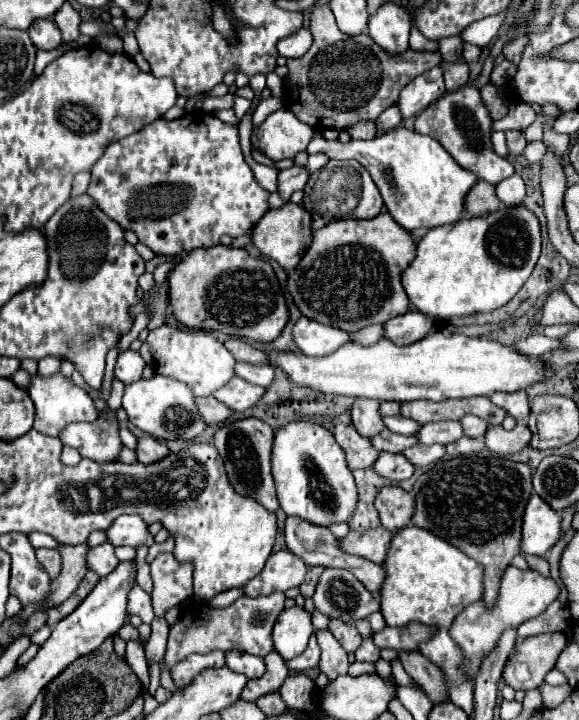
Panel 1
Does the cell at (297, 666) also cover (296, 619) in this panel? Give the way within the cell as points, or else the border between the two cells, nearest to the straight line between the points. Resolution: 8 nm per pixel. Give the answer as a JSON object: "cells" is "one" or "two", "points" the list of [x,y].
{"cells":"two","points":[[287,661],[302,654],[302,652],[304,652],[304,650],[306,649],[306,646],[308,645],[309,639],[314,634]]}

